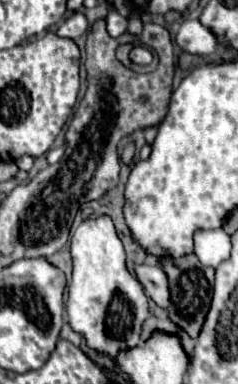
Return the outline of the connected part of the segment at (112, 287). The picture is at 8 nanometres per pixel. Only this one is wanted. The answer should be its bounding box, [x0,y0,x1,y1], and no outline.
[65,217,149,359]

